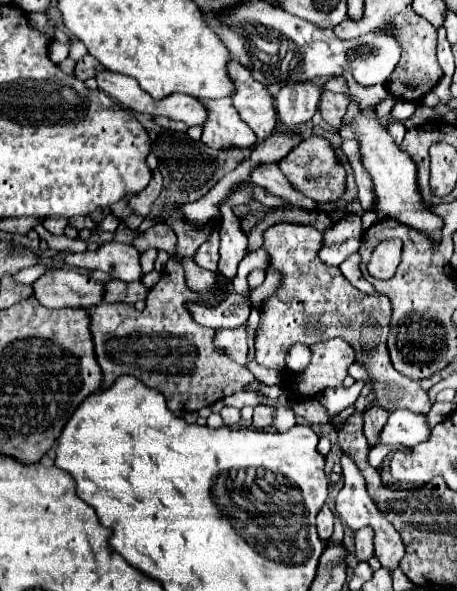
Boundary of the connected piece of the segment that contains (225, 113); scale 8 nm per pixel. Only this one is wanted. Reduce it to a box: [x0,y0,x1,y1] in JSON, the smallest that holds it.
[202,98,258,152]

